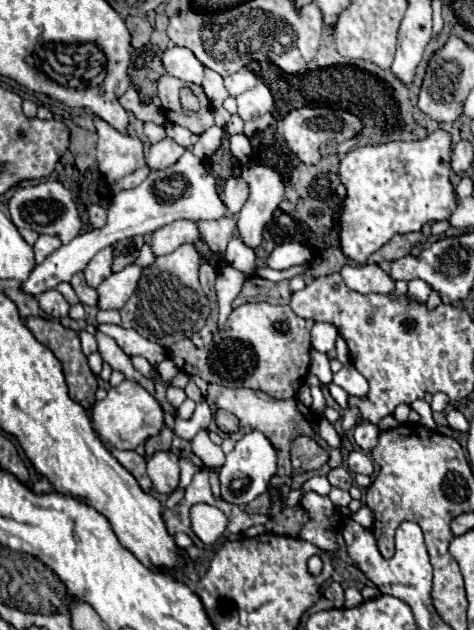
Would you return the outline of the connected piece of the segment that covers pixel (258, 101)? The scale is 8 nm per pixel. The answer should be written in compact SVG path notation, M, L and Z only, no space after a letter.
M259 82L255 88L237 96L237 106L239 106L237 114L243 120L253 120L273 108L273 96L271 96L269 88L263 82Z

